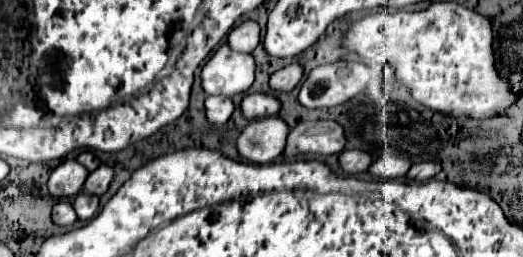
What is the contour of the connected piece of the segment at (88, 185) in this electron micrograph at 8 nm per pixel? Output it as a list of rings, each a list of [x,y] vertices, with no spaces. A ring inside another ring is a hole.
[[[99,166],[95,172],[91,172],[91,174],[87,176],[83,188],[85,188],[85,192],[89,192],[89,194],[101,196],[101,194],[107,192],[111,180],[113,180],[111,168],[109,168],[109,166]]]

